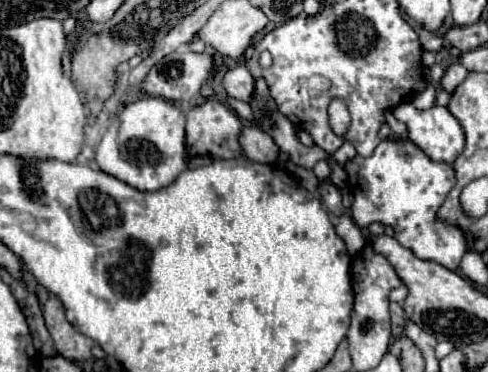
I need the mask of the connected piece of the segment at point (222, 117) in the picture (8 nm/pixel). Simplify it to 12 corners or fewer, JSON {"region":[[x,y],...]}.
{"region":[[217,97],[187,111],[187,155],[241,153],[243,123]]}

